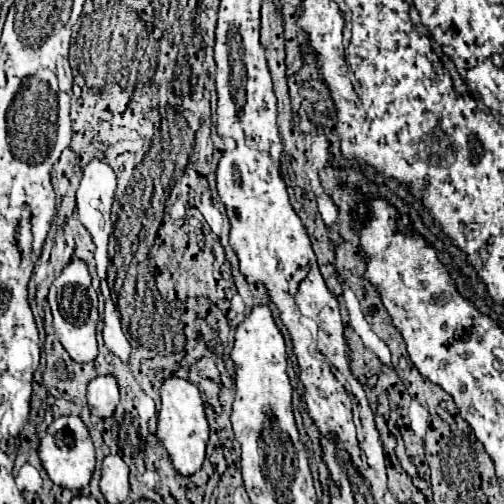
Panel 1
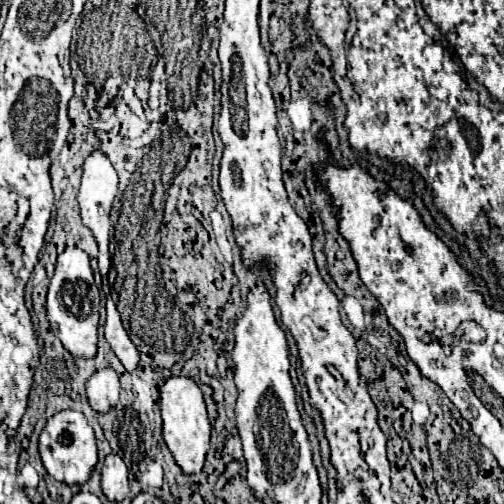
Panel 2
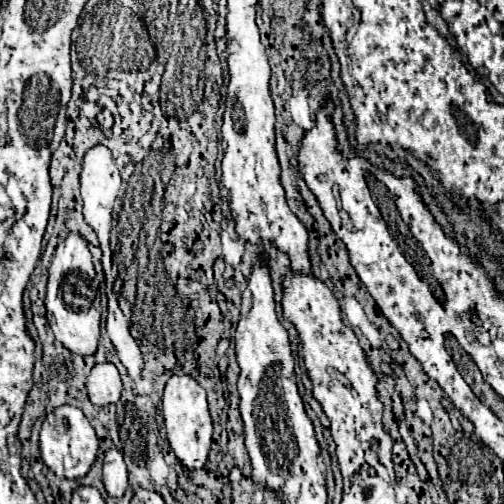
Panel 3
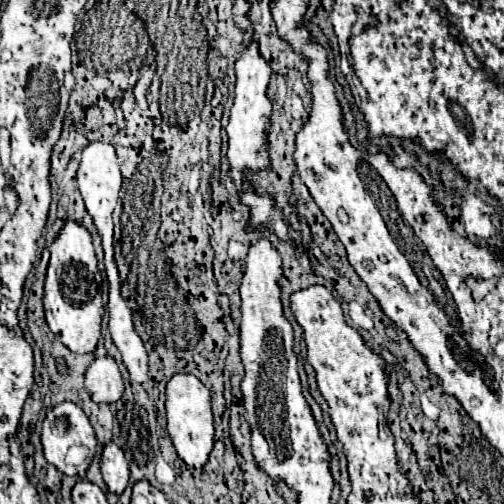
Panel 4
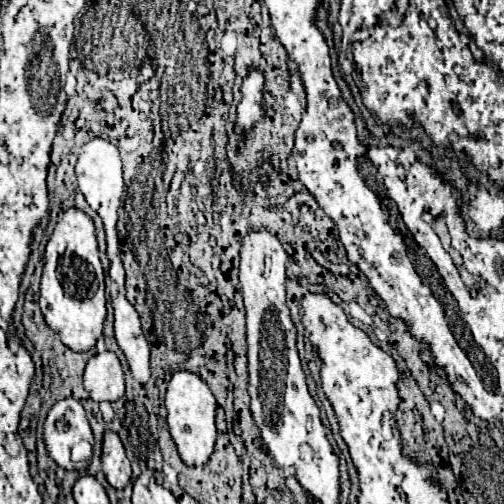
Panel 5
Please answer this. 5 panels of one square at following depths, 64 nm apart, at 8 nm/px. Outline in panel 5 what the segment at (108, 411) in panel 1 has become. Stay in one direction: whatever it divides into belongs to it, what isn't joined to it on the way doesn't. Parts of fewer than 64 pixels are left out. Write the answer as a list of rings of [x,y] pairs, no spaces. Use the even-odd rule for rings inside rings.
[[[104,350],[88,360],[84,370],[84,388],[96,402],[114,402],[124,396],[124,372],[114,352]]]

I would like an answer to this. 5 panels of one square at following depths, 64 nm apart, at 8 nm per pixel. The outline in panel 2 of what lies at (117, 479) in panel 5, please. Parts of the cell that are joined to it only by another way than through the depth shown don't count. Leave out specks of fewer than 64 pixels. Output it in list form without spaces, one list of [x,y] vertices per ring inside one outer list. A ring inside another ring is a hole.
[[[112,452],[106,456],[104,466],[102,466],[102,492],[106,494],[108,500],[124,500],[130,490],[128,490],[128,470],[122,458]]]

